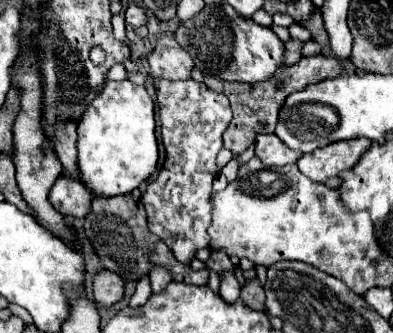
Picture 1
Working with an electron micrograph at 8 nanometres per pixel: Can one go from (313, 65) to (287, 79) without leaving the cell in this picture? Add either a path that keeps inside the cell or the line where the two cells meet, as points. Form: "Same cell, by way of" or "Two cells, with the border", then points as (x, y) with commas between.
Same cell, by way of (300, 74)

